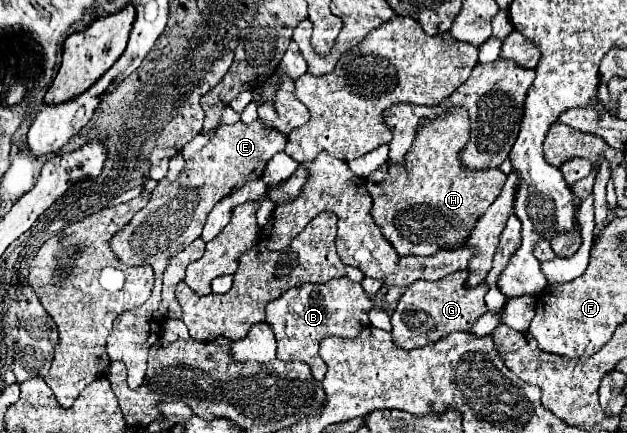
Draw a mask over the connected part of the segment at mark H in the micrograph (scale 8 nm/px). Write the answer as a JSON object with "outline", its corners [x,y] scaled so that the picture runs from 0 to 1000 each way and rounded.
{"outline":[[[721,252],[715,266],[686,279],[670,284],[673,298],[667,303],[663,330],[648,358],[648,390],[632,386],[628,376],[612,376],[596,404],[584,413],[587,423],[587,446],[596,460],[593,478],[593,501],[600,506],[600,520],[612,533],[612,547],[619,547],[622,561],[628,561],[635,589],[692,589],[702,575],[737,566],[750,538],[753,524],[759,524],[762,506],[772,497],[775,478],[788,469],[794,455],[801,427],[807,423],[807,400],[794,390],[778,390],[778,395],[743,395],[734,386],[727,353],[746,330],[750,312],[750,275],[740,252]]]}

